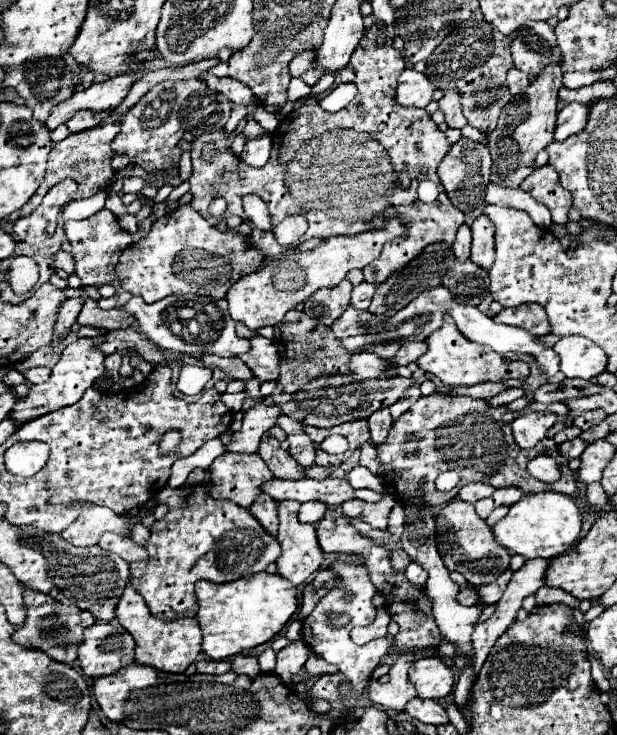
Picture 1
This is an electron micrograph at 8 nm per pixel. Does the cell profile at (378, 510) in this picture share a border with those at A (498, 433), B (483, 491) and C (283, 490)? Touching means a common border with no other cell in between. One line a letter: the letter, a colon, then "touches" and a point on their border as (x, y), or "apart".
A: touches (393, 495)
B: apart
C: touches (347, 500)

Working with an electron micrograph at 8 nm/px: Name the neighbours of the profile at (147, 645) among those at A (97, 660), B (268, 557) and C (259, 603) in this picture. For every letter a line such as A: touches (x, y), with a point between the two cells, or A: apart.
A: touches (131, 635)
B: touches (150, 610)
C: touches (200, 630)

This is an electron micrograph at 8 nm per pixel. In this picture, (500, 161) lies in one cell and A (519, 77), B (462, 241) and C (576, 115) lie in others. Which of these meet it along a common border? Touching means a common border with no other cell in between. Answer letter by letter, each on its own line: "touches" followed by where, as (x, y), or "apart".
A: touches (522, 91)
B: apart
C: touches (555, 122)

